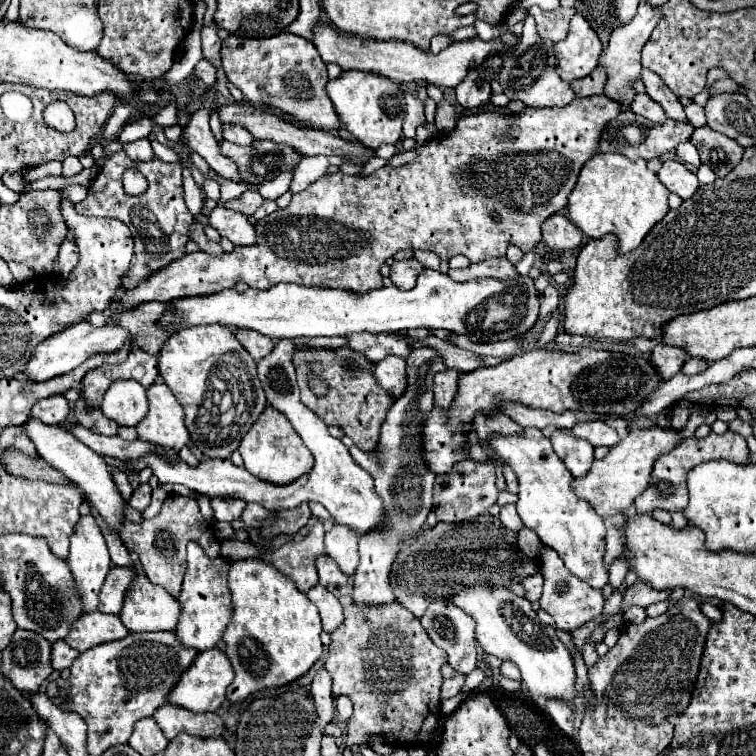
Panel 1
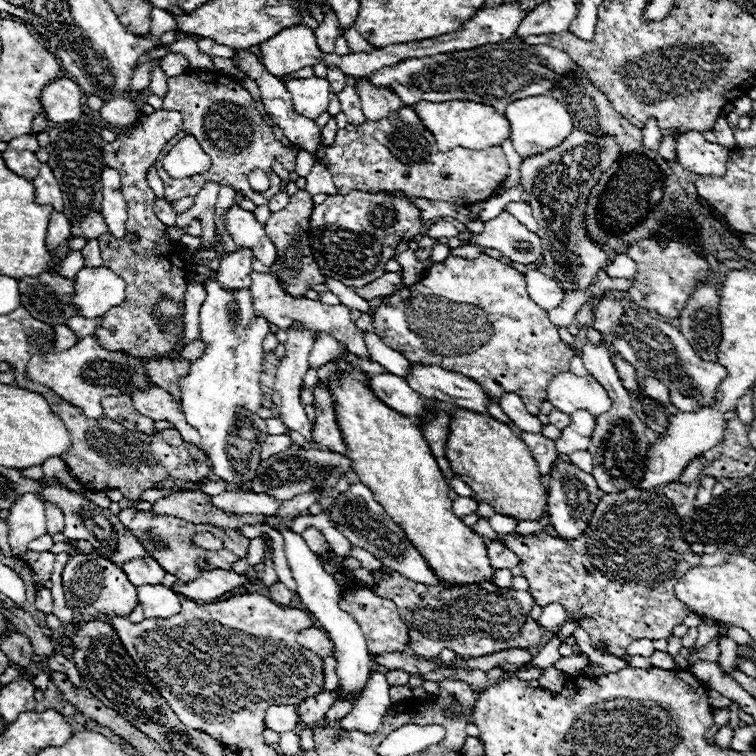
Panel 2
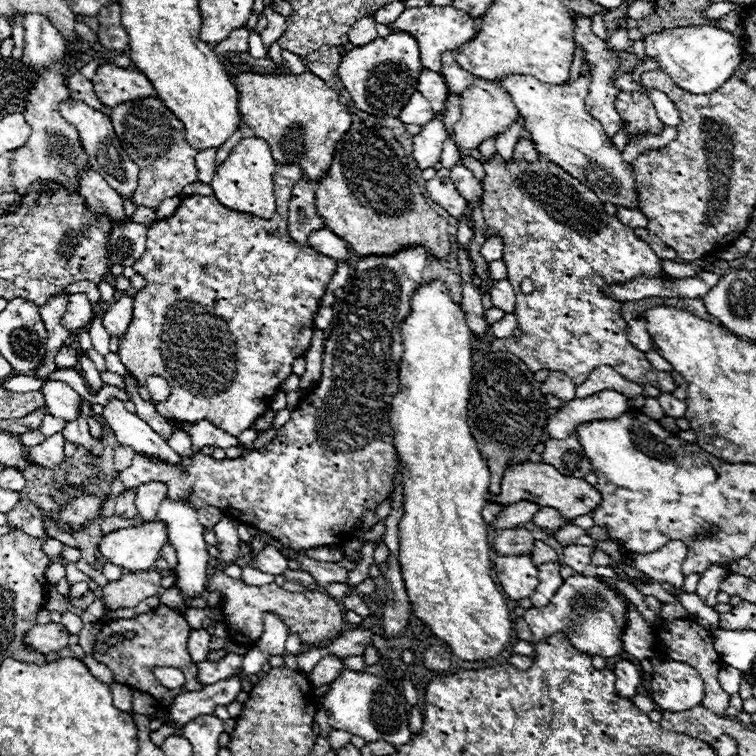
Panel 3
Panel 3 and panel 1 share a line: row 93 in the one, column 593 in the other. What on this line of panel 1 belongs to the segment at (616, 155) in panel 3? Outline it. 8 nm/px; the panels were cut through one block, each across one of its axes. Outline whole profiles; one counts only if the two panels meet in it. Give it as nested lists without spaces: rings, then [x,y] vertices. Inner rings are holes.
[[[524,428],[520,434],[512,436],[502,436],[502,434],[490,436],[488,448],[504,464],[508,464],[518,478],[516,510],[522,522],[530,530],[538,532],[538,536],[546,546],[554,548],[560,554],[560,558],[564,560],[568,570],[574,572],[574,576],[578,576],[592,588],[598,590],[604,588],[608,584],[608,572],[602,566],[602,556],[606,548],[604,520],[602,516],[596,514],[596,510],[590,506],[588,500],[576,496],[572,488],[574,476],[556,456],[550,440],[538,428]]]

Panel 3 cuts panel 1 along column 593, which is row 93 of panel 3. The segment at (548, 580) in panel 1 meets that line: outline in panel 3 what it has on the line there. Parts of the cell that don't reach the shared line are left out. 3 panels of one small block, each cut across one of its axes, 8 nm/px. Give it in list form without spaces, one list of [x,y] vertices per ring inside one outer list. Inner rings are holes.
[[[580,16],[580,18],[576,20],[576,30],[574,30],[576,42],[582,44],[584,50],[586,50],[586,64],[588,64],[590,74],[592,74],[592,82],[590,82],[590,86],[588,86],[588,96],[586,96],[586,100],[584,100],[584,106],[586,106],[586,110],[592,114],[592,118],[602,124],[604,134],[606,134],[608,138],[614,138],[614,134],[620,132],[620,128],[622,128],[622,118],[620,118],[618,110],[614,108],[614,102],[616,102],[616,96],[618,96],[620,90],[618,90],[618,88],[614,86],[614,82],[612,82],[612,80],[614,80],[612,76],[614,76],[614,74],[618,72],[618,68],[620,68],[620,60],[618,60],[618,56],[606,46],[606,42],[600,40],[600,38],[590,30],[590,24],[592,24],[592,20]]]

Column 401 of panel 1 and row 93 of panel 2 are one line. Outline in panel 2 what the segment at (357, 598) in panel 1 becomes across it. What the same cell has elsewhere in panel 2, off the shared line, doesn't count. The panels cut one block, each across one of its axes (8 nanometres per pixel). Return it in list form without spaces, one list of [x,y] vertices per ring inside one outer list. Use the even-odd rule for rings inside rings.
[[[518,36],[500,42],[498,46],[482,46],[478,50],[462,50],[454,54],[436,54],[424,58],[408,58],[394,66],[372,72],[368,78],[374,84],[390,86],[404,104],[426,102],[446,102],[446,100],[472,100],[480,104],[494,106],[500,114],[514,98],[548,94],[564,74],[580,72],[580,66],[568,58],[562,50],[548,44],[530,46]]]

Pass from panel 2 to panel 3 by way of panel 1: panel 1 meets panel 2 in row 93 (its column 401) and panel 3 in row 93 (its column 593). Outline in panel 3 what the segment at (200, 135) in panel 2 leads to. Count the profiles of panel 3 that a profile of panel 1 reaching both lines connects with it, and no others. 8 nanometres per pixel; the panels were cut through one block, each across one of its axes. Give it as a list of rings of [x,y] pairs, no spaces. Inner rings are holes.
[[[104,62],[98,68],[92,82],[94,82],[94,90],[98,94],[98,100],[106,102],[106,106],[110,106],[110,108],[114,108],[122,102],[156,96],[154,86],[140,70],[118,68],[112,62]]]

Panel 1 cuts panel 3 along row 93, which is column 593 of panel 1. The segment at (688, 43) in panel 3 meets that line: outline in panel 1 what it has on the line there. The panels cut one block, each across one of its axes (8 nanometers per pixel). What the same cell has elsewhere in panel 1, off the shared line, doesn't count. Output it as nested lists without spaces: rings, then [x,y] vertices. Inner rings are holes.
[[[470,586],[458,592],[452,602],[466,610],[476,620],[476,640],[486,654],[510,660],[522,672],[522,682],[532,696],[544,696],[546,700],[560,700],[574,710],[574,700],[584,700],[584,712],[594,710],[594,692],[584,686],[582,694],[576,688],[576,668],[572,654],[556,636],[556,630],[538,620],[532,604],[526,598],[516,596],[512,590],[490,590],[486,586]]]

